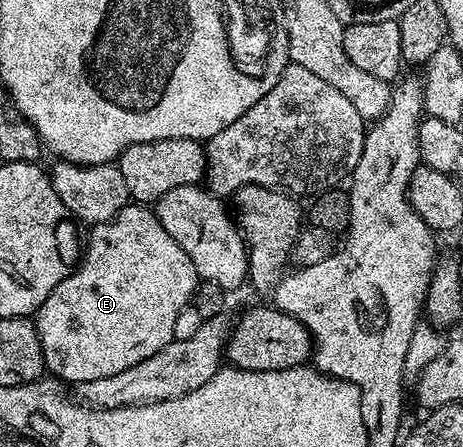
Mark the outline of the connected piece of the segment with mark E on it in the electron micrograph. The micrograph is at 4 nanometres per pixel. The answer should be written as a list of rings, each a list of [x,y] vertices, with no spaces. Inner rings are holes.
[[[144,203],[125,204],[113,220],[92,225],[88,232],[89,245],[81,265],[47,294],[43,306],[35,313],[46,369],[58,381],[71,380],[79,386],[119,374],[170,344],[175,334],[175,318],[179,310],[190,307],[199,283],[197,270],[183,246],[161,225],[156,211]]]

